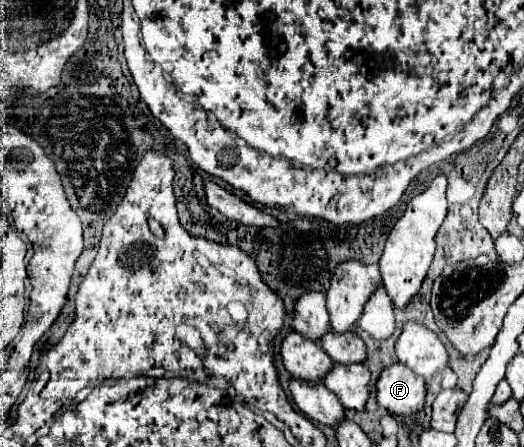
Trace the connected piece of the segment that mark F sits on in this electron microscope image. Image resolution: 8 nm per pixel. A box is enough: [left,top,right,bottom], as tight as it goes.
[376,361,426,417]

